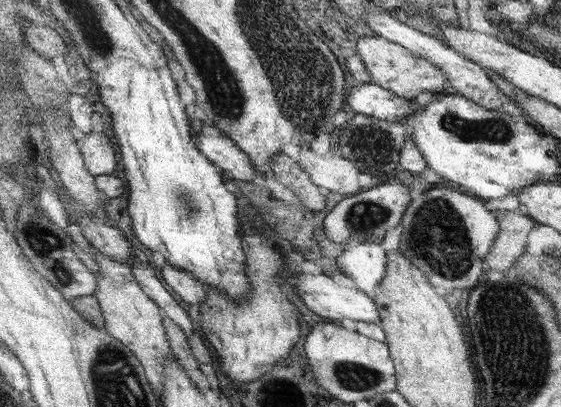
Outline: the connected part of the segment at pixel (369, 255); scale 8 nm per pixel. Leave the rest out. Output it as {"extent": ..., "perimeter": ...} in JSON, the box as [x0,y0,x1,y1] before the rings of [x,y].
{"extent":[337,241,389,298],"perimeter":[[[370,241],[363,246],[356,245],[337,258],[337,262],[341,268],[339,271],[355,281],[359,291],[363,291],[363,293],[373,298],[375,286],[381,283],[383,277],[386,275],[389,264],[388,254],[389,252],[385,252],[385,250],[381,248],[381,241]]]}

